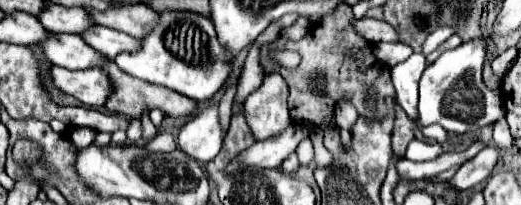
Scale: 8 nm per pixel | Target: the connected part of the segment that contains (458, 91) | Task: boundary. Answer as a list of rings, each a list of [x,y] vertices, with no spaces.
[[[476,38],[462,42],[458,48],[444,52],[434,64],[430,64],[420,80],[420,122],[422,126],[440,124],[448,132],[466,134],[476,132],[482,126],[494,124],[504,118],[504,102],[500,90],[490,90],[482,82],[482,64],[488,52],[488,40]]]

